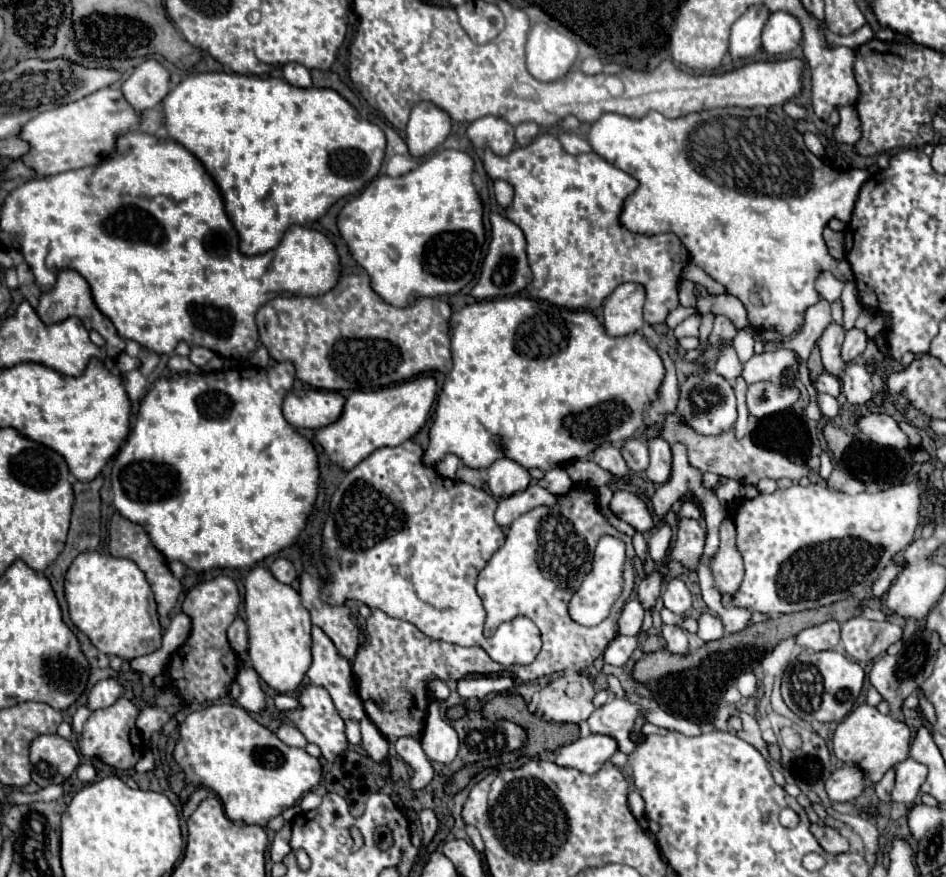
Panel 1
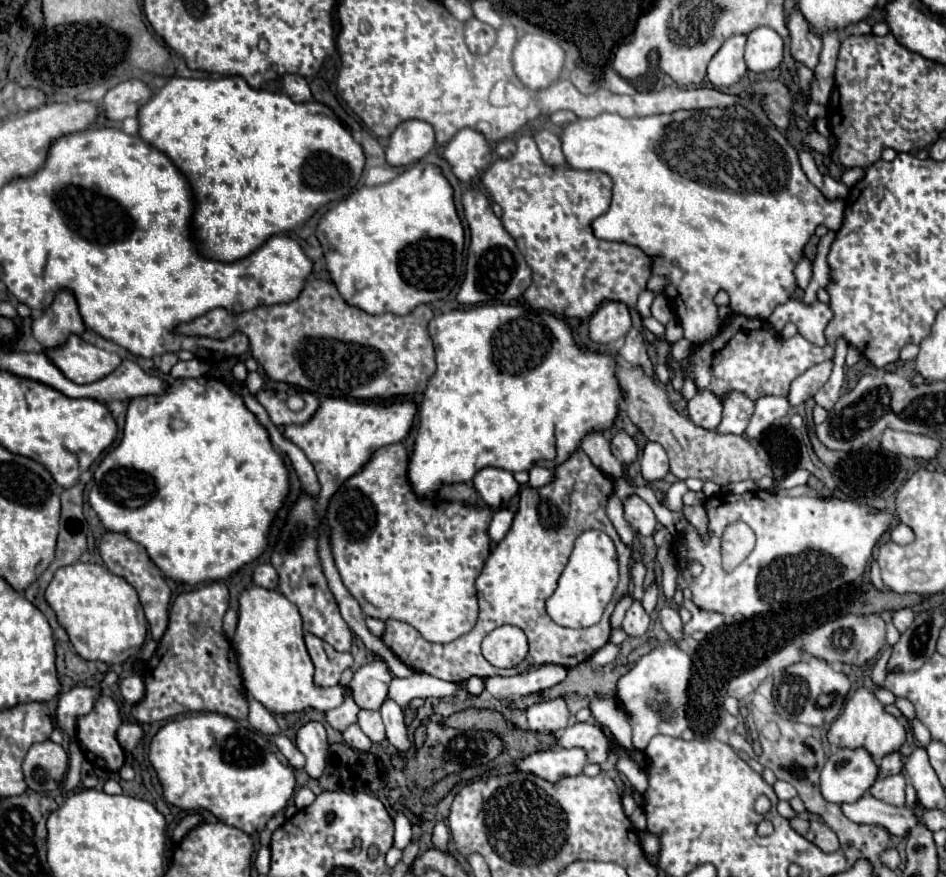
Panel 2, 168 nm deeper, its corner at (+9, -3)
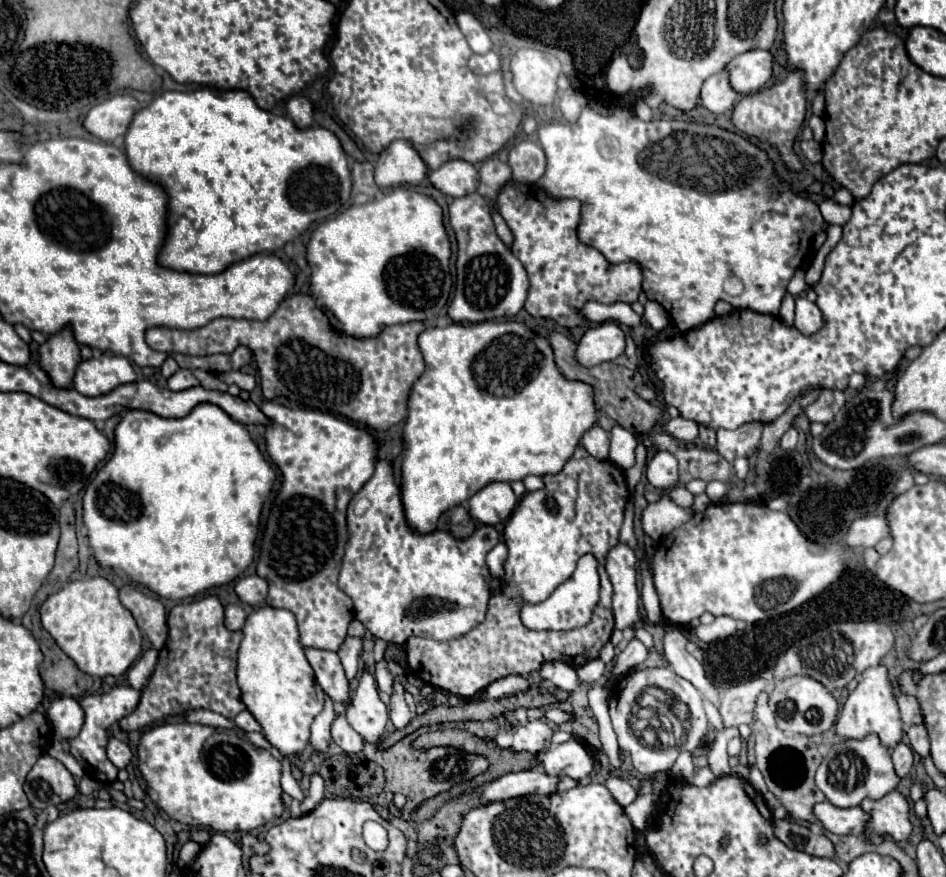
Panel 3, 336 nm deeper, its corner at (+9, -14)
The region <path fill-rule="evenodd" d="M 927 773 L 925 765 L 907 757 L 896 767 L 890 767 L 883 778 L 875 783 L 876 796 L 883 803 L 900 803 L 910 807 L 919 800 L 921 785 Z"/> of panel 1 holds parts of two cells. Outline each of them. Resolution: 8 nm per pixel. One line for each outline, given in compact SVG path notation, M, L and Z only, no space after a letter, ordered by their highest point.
M910 757L896 764L894 788L890 795L892 803L904 804L905 807L916 803L927 773L928 768L925 765Z
M890 767L890 769L885 772L885 775L883 775L883 778L874 785L876 796L878 796L878 799L883 803L892 802L890 795L894 788L895 777L896 767Z

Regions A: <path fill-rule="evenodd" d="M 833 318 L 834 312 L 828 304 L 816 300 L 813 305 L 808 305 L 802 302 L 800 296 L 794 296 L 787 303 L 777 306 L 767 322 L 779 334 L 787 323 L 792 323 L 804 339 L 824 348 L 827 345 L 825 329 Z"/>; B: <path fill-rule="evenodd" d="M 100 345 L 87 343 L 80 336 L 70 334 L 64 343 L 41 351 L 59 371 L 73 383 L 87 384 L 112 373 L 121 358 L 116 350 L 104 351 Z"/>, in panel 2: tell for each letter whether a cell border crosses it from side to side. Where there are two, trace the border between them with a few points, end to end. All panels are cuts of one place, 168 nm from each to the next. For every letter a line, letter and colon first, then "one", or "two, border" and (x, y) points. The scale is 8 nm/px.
A: one
B: one

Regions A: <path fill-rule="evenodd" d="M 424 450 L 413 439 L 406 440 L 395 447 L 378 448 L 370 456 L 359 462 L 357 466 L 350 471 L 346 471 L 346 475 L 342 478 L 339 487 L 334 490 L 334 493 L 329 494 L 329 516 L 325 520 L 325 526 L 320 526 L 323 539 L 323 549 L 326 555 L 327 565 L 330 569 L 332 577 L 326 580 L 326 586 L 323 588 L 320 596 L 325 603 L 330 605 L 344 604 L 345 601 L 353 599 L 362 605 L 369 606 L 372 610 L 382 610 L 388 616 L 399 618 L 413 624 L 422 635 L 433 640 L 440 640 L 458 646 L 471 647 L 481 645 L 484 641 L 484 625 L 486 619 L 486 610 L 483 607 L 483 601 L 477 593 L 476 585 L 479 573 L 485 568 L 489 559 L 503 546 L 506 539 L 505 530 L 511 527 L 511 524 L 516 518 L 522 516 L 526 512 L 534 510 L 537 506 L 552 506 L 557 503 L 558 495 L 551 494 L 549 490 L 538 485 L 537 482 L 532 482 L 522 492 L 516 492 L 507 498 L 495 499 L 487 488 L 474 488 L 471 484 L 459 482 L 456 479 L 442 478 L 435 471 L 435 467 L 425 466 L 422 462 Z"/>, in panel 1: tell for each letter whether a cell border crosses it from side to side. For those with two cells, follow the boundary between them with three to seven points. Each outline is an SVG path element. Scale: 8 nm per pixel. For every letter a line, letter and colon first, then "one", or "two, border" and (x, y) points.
A: two, border (498, 499), (494, 520), (504, 530)

